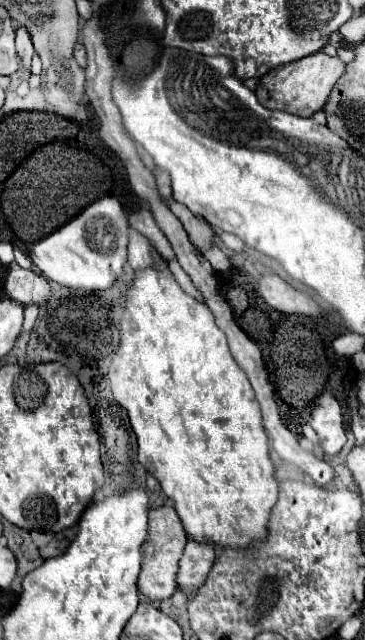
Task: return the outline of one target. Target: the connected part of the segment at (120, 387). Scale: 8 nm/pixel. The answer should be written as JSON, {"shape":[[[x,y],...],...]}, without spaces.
{"shape":[[[153,249],[153,267],[147,269],[139,269],[135,271],[135,277],[127,289],[127,299],[125,299],[125,309],[119,321],[119,333],[121,333],[121,341],[119,341],[119,349],[113,355],[107,379],[113,391],[115,401],[127,409],[129,413],[129,421],[131,427],[137,435],[137,445],[139,445],[139,463],[155,475],[155,479],[159,479],[163,493],[175,501],[175,509],[177,515],[181,517],[181,523],[187,531],[187,535],[191,535],[197,541],[213,541],[215,545],[231,545],[231,547],[249,547],[251,541],[255,539],[265,539],[265,525],[271,513],[271,507],[275,505],[275,495],[277,495],[277,481],[273,477],[273,463],[269,459],[269,437],[261,425],[261,411],[259,411],[259,403],[255,399],[255,393],[251,389],[251,383],[245,375],[245,371],[233,361],[229,347],[227,347],[227,337],[225,333],[217,327],[215,317],[211,313],[211,309],[205,303],[199,303],[197,299],[193,299],[191,295],[187,295],[179,283],[175,281],[175,277],[169,271],[167,261]]]}

